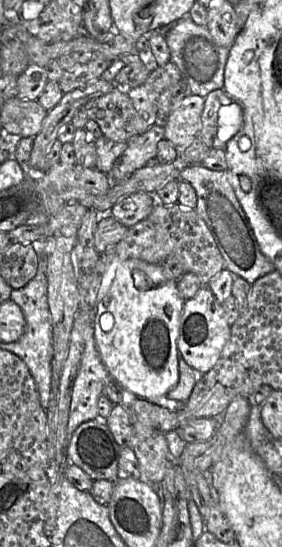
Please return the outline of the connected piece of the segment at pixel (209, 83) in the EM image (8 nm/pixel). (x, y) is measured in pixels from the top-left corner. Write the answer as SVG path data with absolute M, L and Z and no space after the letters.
M190 16L177 20L178 23L165 34L170 51L170 61L181 73L192 94L206 97L211 91L224 88L224 70L230 48L221 47L212 38L208 28L197 25Z

